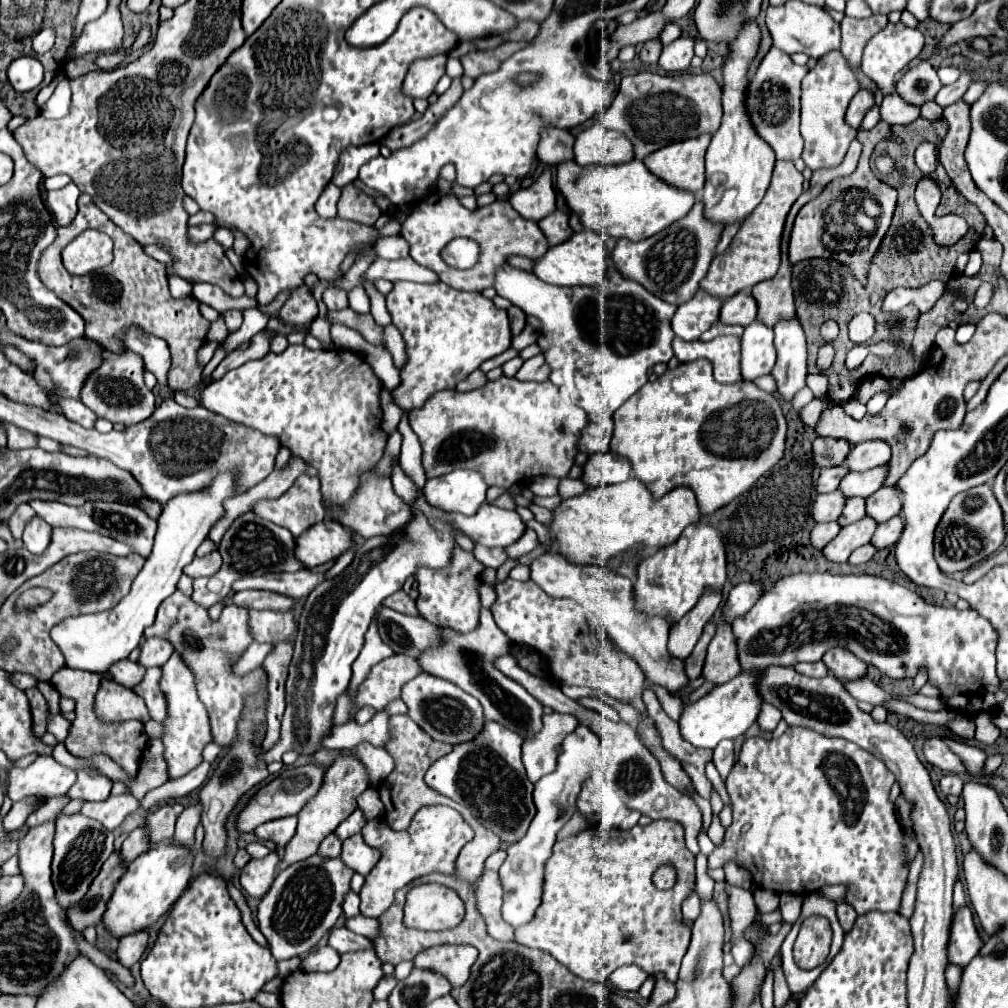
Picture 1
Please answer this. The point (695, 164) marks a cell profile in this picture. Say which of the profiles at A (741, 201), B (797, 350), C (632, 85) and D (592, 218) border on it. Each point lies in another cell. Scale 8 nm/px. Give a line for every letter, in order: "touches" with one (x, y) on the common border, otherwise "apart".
A: touches (704, 163)
B: apart
C: touches (675, 142)
D: touches (666, 181)

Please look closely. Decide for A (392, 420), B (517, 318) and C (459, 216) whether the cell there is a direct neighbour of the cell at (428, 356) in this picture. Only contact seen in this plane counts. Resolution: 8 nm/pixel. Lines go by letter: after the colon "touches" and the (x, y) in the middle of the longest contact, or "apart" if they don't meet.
A: touches (394, 401)
B: touches (509, 323)
C: touches (458, 289)

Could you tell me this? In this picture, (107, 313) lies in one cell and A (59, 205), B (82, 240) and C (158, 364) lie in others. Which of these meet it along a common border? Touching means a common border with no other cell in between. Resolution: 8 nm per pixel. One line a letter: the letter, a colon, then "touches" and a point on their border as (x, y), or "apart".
A: touches (75, 214)
B: touches (95, 270)
C: touches (157, 337)

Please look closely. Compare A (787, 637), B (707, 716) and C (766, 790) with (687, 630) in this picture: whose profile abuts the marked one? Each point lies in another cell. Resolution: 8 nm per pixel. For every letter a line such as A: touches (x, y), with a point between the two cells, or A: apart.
A: apart
B: apart
C: apart

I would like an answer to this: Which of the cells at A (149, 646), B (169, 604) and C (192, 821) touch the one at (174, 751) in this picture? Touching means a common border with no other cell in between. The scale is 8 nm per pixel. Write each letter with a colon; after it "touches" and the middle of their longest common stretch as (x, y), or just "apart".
A: touches (167, 660)
B: touches (197, 692)
C: apart

